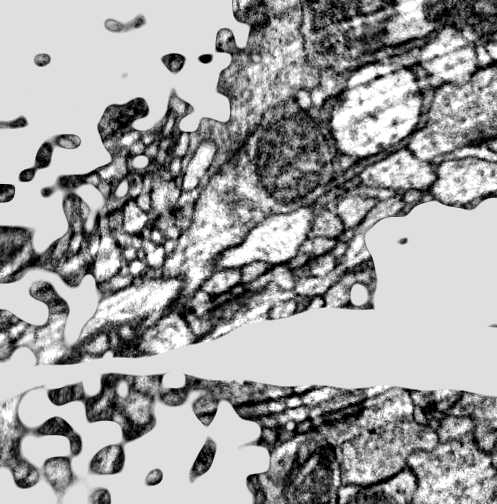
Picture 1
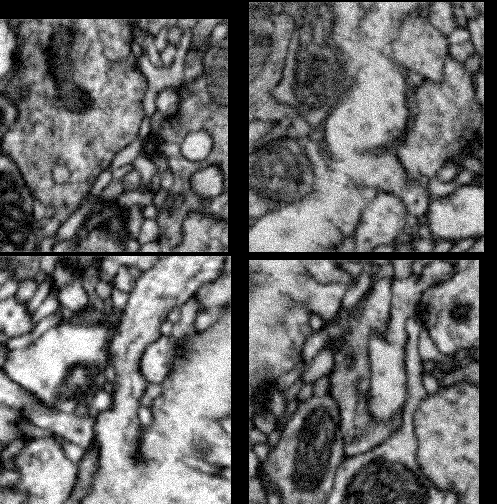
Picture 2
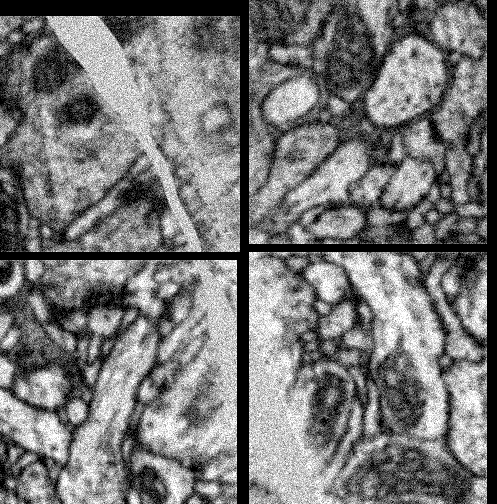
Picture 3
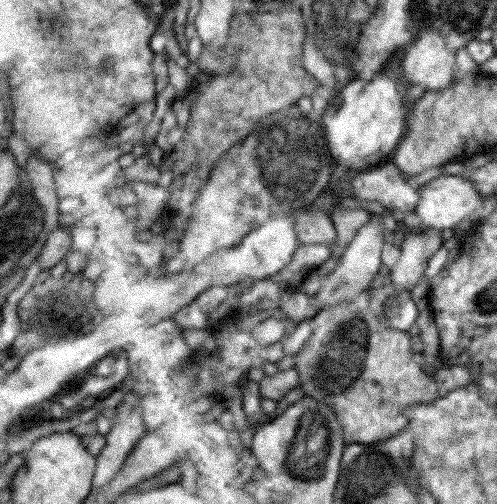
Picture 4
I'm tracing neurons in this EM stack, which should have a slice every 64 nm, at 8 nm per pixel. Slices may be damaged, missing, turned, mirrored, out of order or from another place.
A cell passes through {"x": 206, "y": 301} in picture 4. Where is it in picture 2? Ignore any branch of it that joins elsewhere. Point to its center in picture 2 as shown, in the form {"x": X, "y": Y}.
{"x": 219, "y": 293}

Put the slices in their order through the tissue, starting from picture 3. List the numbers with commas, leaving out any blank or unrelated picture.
3, 2, 1, 4

